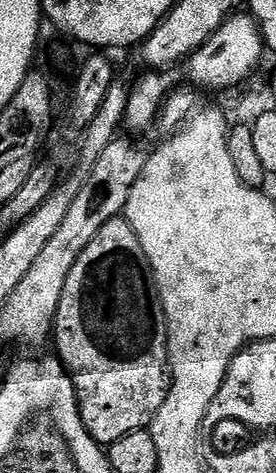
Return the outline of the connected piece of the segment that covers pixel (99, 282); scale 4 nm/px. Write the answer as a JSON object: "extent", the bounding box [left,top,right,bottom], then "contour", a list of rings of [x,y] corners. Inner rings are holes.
{"extent":[53,218,169,445],"contour":[[[126,218],[110,219],[97,233],[93,241],[89,241],[89,249],[77,257],[77,265],[73,265],[73,273],[69,273],[69,281],[65,281],[65,293],[61,293],[61,305],[55,314],[53,324],[53,343],[57,358],[75,380],[75,395],[79,399],[79,412],[85,429],[100,445],[110,445],[113,441],[121,441],[125,433],[142,431],[150,428],[151,423],[157,417],[161,405],[165,405],[165,397],[169,386],[169,364],[167,361],[167,318],[163,312],[163,303],[159,299],[159,293],[155,289],[155,275],[151,272],[151,266],[147,260],[145,249],[141,249],[141,241],[137,233],[126,221]]]}

